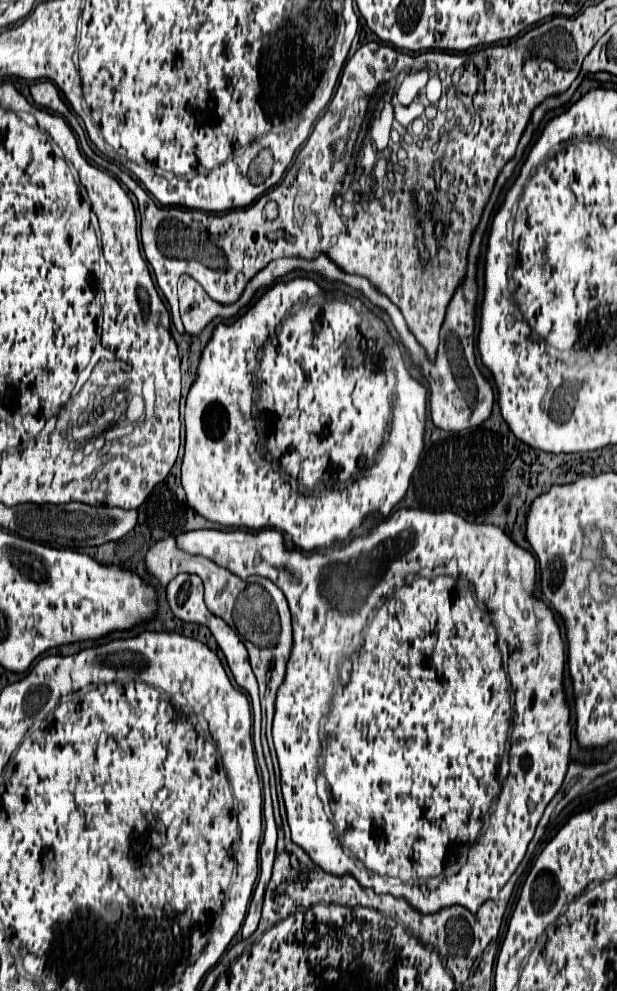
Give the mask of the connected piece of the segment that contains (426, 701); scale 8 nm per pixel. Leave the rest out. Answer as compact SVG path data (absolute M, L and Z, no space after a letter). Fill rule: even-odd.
M399 509L399 511L395 511L391 517L387 517L383 523L379 523L371 533L367 533L367 535L363 535L363 537L355 537L355 539L351 539L351 543L347 543L347 545L343 545L343 547L335 547L335 549L325 551L325 553L305 553L305 555L303 555L301 551L287 551L287 549L285 549L283 535L281 535L279 531L275 531L275 529L261 531L259 535L251 535L251 533L243 533L243 531L203 529L203 531L187 531L187 533L181 533L181 535L175 537L175 541L177 541L177 547L181 547L181 551L185 551L185 553L193 553L193 555L203 555L203 557L211 559L213 563L217 563L217 565L229 569L231 573L235 573L235 575L241 577L241 579L247 579L247 577L251 577L251 575L259 575L259 577L267 577L267 579L271 579L271 581L285 593L285 597L287 597L287 601L289 601L291 615L293 615L293 653L291 653L289 663L287 663L287 675L285 675L285 681L283 681L283 685L281 685L279 691L277 691L275 719L273 719L273 741L275 741L275 751L277 751L279 767L281 767L281 793L283 793L283 801L285 801L285 809L287 809L287 821L289 821L289 827L291 827L291 839L293 839L293 843L297 843L299 847L303 847L303 849L307 851L307 855L309 855L321 869L331 871L331 873L335 873L335 875L351 873L363 887L373 887L377 893L391 893L391 895L395 895L395 897L405 897L405 899L407 899L415 909L419 909L421 913L435 913L435 911L439 911L441 907L447 907L447 905L453 905L453 903L467 907L471 913L477 913L477 909L483 905L483 901L487 901L487 899L495 899L497 893L499 893L499 889L509 881L509 877L515 873L515 869L519 867L521 859L525 857L527 845L529 845L529 841L531 841L531 837L533 837L533 833L535 833L535 827L537 827L537 823L539 823L539 819L541 819L541 815L543 815L547 803L549 803L549 801L553 799L553 795L559 791L559 787L561 787L561 783L563 783L563 777L565 777L565 773L567 773L569 747L571 747L569 707L567 707L567 703L565 703L565 695L563 695L565 645L563 645L563 639L561 639L561 633L559 633L559 625L555 623L553 611L551 611L545 603L541 603L539 599L533 597L533 585L535 585L535 559L533 559L533 555L531 555L529 551L517 547L517 545L515 545L515 543L513 543L513 541L511 541L499 527L495 527L495 525L475 525L475 523L467 523L463 517L459 517L459 515L455 515L455 513L449 513L449 511L443 511L443 513L429 513L429 511L419 511L419 509ZM449 559L457 559L457 565L459 565L459 579L461 579L461 581L467 581L467 583L459 585L457 579L443 577L443 575L431 581L431 579L427 579L427 577L421 575L421 571L425 571L425 569L433 571L435 567L443 567L443 565L447 565ZM499 631L503 631L503 637L505 637L505 645L501 645L501 651L503 651L503 653L501 653L499 647L497 647L497 633L499 633ZM343 653L345 653L345 659L343 659L343 663L339 665L339 675L337 675L337 679L335 679L333 707L331 707L331 711L329 711L329 705L331 705L331 673L337 673L337 663L341 661L341 655L343 655ZM509 683L511 683L511 687L515 689L515 703L517 703L517 705L515 705L513 723L511 723L511 705L509 705ZM327 713L329 713L329 719L327 719L327 723L325 723L325 751L323 751L323 763L320 764L320 768L322 770L323 766L323 775L327 777L327 783L329 783L331 793L333 793L330 805L330 812L332 812L332 814L327 814L328 817L325 815L325 810L323 811L324 806L323 803L321 803L321 799L319 799L319 795L317 795L317 785L315 785L315 779L317 779L317 775L319 775L319 755L321 755L319 725L321 725L321 721L327 717ZM509 725L513 727L513 733L511 733L511 739L509 739L509 774L507 775L507 779L503 781L503 785L499 785L499 781L497 781L497 769L499 769L499 761L501 761L501 757L503 757L503 753L505 753L505 741L507 741L507 729L509 729ZM341 841L343 841L345 847L349 847L349 849L355 853L355 859L353 859L353 855L349 855L349 851L345 851L345 849L341 847Z

